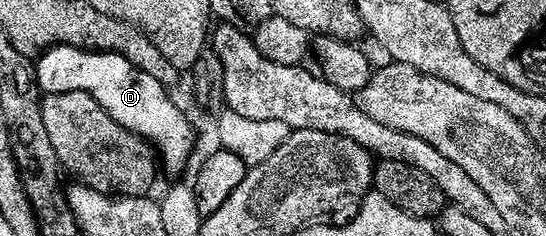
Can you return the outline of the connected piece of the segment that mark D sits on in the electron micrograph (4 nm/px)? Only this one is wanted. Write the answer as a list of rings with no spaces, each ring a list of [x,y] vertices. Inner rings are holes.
[[[54,46],[39,55],[35,63],[36,85],[44,94],[86,92],[118,124],[148,139],[159,157],[172,170],[180,170],[192,154],[192,126],[172,103],[169,91],[154,76],[146,76],[130,60],[117,54],[79,50],[73,46]]]

